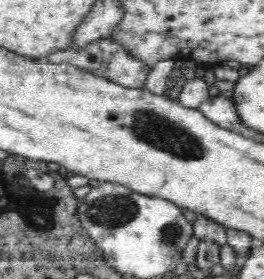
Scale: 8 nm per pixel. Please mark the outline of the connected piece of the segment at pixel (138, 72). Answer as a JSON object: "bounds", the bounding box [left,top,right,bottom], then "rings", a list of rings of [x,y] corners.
{"bounds":[43,40,150,88],"rings":[[[108,40],[95,43],[87,53],[65,53],[63,50],[52,52],[43,57],[51,63],[73,63],[99,77],[114,80],[129,88],[143,88],[150,71],[143,63],[129,56],[119,45]]]}

